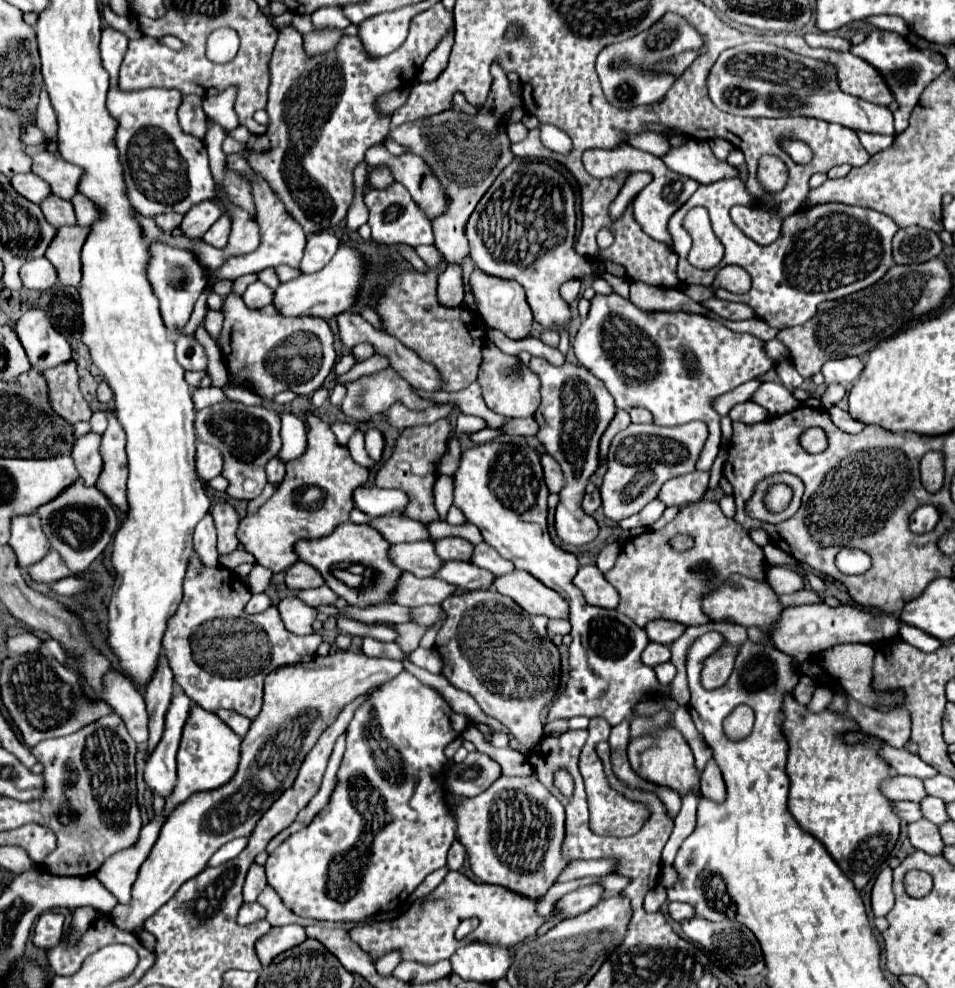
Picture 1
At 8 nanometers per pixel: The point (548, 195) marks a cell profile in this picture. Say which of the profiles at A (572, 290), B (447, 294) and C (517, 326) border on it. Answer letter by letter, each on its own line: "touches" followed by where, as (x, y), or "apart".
A: touches (561, 287)
B: apart
C: touches (512, 280)

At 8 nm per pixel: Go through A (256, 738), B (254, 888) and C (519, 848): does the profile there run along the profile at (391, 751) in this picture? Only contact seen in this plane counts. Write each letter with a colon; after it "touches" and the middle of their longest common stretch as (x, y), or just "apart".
A: touches (391, 678)
B: touches (265, 875)
C: touches (456, 822)

